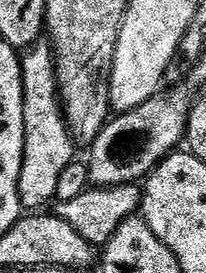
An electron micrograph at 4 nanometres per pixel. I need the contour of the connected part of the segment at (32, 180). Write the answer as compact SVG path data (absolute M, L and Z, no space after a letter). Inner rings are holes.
M40 42L27 49L22 56L24 70L24 161L18 182L20 208L44 210L48 203L56 200L55 190L62 170L74 161L74 141L68 130L60 93L56 84L56 64L53 49Z

